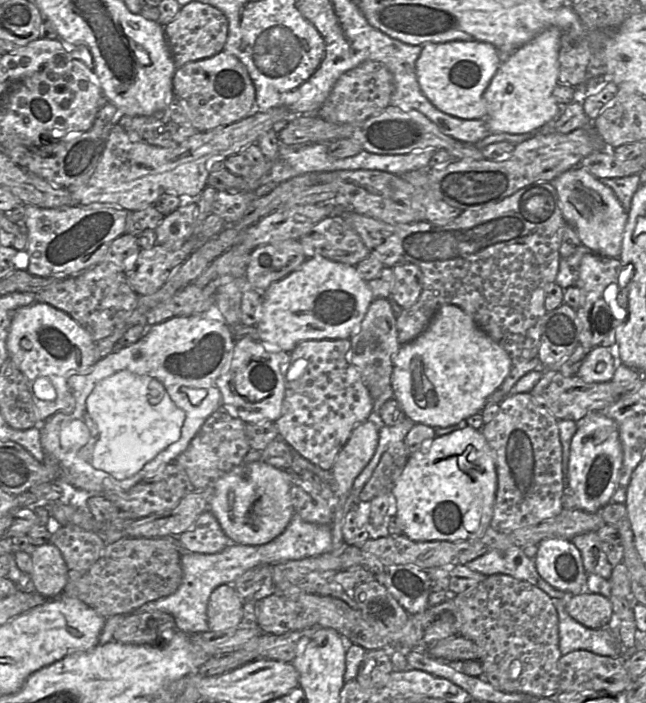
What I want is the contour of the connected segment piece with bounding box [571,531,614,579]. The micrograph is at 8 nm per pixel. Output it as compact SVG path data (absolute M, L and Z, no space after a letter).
M597 531L578 534L571 541L581 553L586 574L595 573L606 579L610 578L614 567L602 549Z

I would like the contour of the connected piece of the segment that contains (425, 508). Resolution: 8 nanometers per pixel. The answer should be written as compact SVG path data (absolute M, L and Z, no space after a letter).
M467 425L444 436L434 437L424 449L410 454L391 491L395 498L396 519L402 534L414 541L465 541L482 535L493 516L497 489L494 452L479 429Z

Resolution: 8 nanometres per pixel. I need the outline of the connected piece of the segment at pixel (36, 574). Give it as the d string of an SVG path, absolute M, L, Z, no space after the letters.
M49 543L33 548L30 585L44 598L60 596L69 580L69 571L59 549Z

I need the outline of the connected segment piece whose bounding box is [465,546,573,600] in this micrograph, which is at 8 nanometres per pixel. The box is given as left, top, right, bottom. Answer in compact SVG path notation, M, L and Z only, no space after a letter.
M518 546L491 550L465 565L472 571L486 576L503 573L519 580L525 580L546 592L551 598L567 600L573 596L573 594L559 590L546 582L537 572L534 558L526 556L523 548Z

